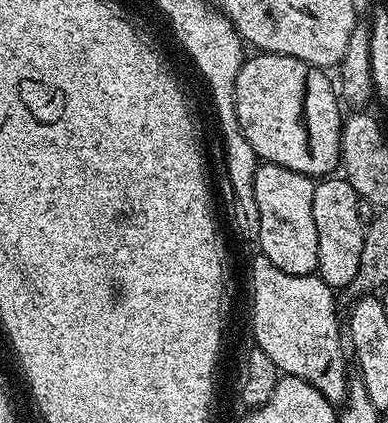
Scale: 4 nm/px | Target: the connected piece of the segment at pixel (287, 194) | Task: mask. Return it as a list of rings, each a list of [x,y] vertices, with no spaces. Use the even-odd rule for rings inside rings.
[[[271,161],[259,164],[254,180],[258,208],[256,240],[261,256],[267,257],[288,275],[311,275],[318,267],[316,219],[312,219],[312,195],[315,182],[303,173],[280,167]]]

